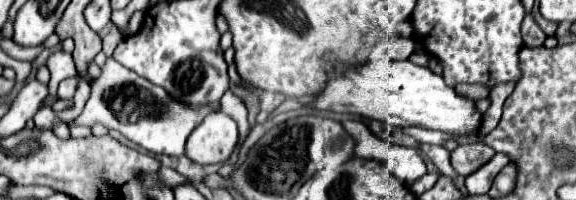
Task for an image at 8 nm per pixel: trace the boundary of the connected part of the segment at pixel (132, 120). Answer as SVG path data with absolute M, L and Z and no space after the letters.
M108 58L106 64L102 66L100 78L92 80L92 96L86 102L82 114L67 125L78 124L78 126L92 128L94 124L102 124L108 130L118 130L130 142L142 146L152 154L182 156L184 144L190 132L206 118L206 114L218 108L220 108L220 102L204 104L202 108L190 108L180 100L172 100L172 96L164 88L148 82L146 78L140 78L136 72Z

